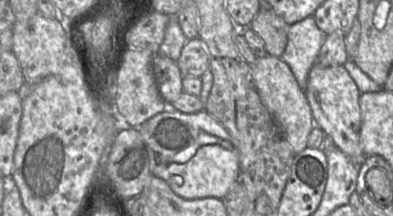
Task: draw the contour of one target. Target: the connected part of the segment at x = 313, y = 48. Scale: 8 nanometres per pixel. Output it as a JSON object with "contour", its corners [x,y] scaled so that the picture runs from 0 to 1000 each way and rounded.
{"contour":[[[796,74],[733,125],[730,204],[712,269],[735,306],[771,421],[781,403],[786,329],[807,287],[827,167]]]}

